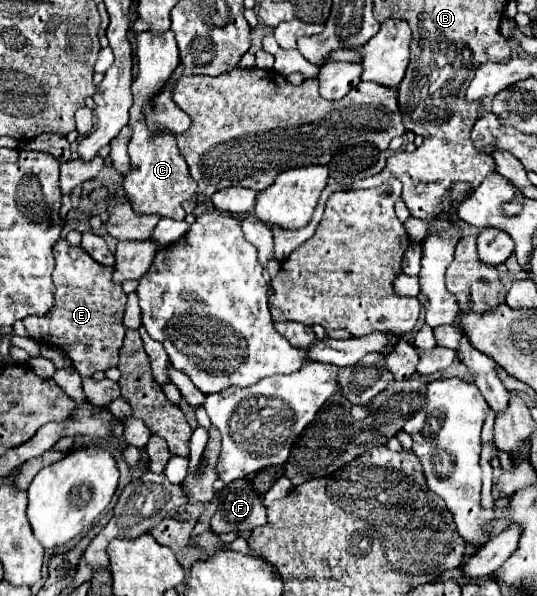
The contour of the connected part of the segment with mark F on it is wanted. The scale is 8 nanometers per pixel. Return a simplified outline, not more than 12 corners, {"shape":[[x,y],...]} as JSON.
{"shape":[[245,479],[225,485],[211,519],[219,535],[267,523]]}

